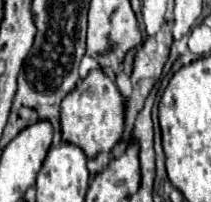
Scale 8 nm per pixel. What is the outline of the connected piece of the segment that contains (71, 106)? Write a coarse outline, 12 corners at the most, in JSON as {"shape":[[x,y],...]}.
{"shape":[[103,69],[61,101],[67,143],[95,157],[125,125],[125,101]]}

